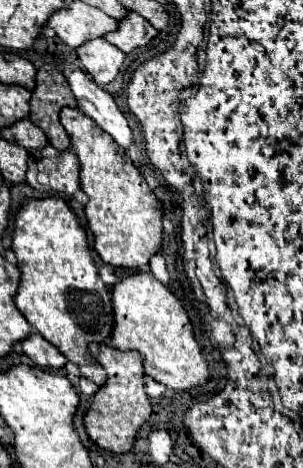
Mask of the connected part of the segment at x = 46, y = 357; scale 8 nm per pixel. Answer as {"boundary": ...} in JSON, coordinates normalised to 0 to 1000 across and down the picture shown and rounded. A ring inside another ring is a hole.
{"boundary":[[[102,714],[83,726],[69,726],[76,752],[135,786],[201,786],[215,782],[221,765],[135,714]]]}

